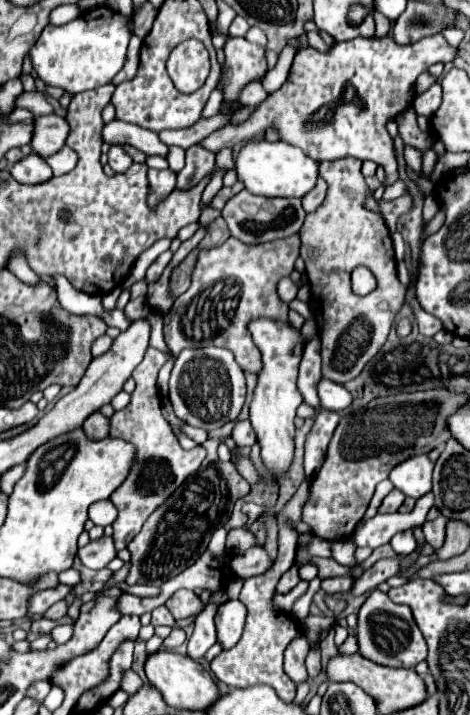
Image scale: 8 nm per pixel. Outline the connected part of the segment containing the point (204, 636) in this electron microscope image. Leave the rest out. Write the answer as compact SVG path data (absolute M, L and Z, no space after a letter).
M208 604L204 612L196 616L194 634L188 640L188 656L194 660L202 660L208 648L216 642L216 628L214 628L216 608L218 608L216 604Z

